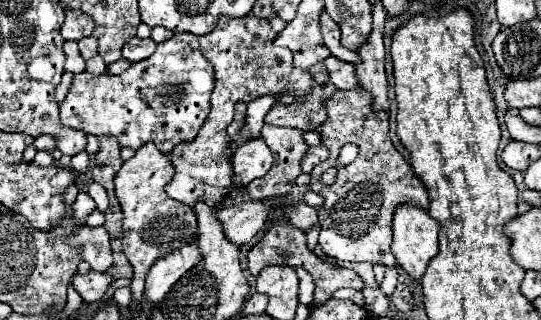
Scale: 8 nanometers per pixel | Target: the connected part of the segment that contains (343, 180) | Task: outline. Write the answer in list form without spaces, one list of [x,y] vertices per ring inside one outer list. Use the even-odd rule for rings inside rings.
[[[355,88],[349,92],[337,90],[331,98],[325,100],[325,108],[327,108],[327,120],[321,126],[319,134],[321,134],[321,142],[329,148],[329,158],[319,162],[313,172],[311,172],[311,190],[315,194],[319,194],[323,198],[323,204],[319,206],[317,214],[319,214],[319,224],[321,224],[321,236],[319,236],[319,244],[323,248],[323,252],[335,260],[347,260],[347,262],[371,262],[371,264],[385,264],[385,266],[393,266],[397,260],[389,250],[391,244],[391,220],[395,210],[407,202],[407,206],[417,206],[417,208],[429,208],[429,196],[425,186],[421,184],[421,180],[413,174],[411,166],[405,162],[405,158],[395,150],[395,146],[389,140],[389,114],[385,110],[373,110],[373,96],[365,90],[365,88]],[[347,142],[355,142],[359,146],[359,156],[357,160],[353,160],[353,164],[349,166],[339,166],[337,158],[339,158],[339,150],[347,144]],[[335,166],[337,168],[337,182],[333,186],[325,186],[321,184],[319,176],[321,172],[325,172],[327,168]]]

